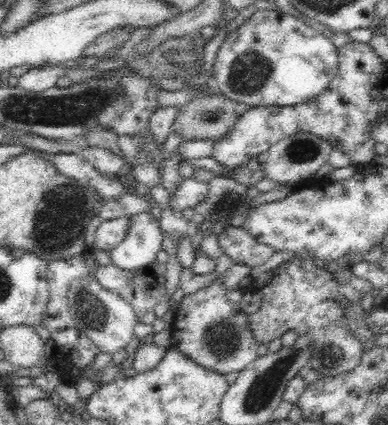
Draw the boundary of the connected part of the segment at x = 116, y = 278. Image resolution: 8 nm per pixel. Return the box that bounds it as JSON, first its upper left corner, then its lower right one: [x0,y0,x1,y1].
[93,263,167,326]

